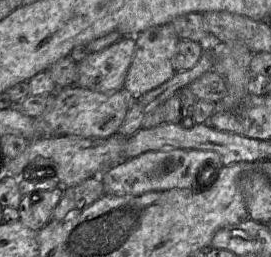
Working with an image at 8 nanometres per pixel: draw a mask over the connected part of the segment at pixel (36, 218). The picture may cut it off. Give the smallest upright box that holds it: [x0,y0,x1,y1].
[18,187,63,231]

